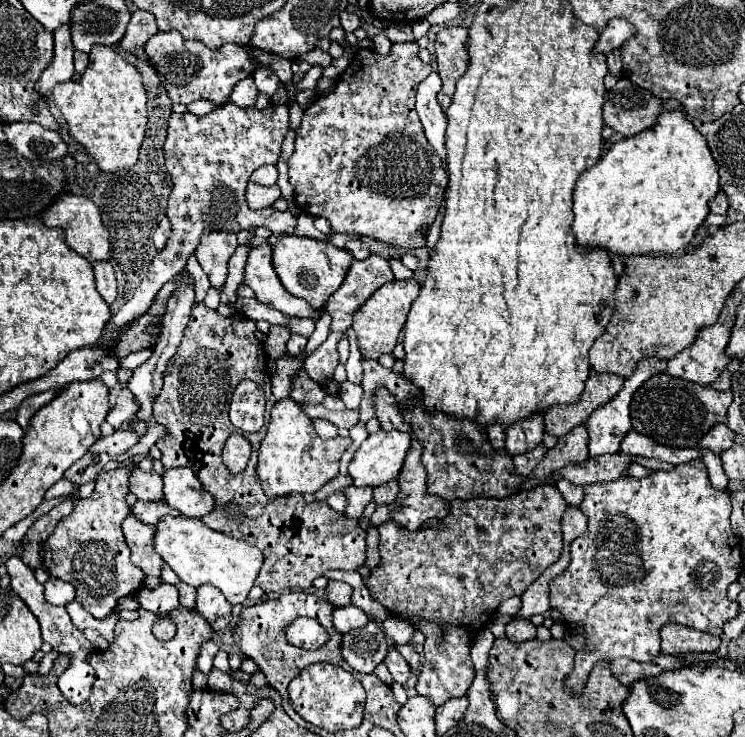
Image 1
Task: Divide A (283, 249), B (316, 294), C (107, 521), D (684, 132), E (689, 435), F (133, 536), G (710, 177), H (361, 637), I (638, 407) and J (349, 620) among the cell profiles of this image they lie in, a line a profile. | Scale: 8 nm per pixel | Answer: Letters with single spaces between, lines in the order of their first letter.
A B
C
D G
E I
F
H
J

